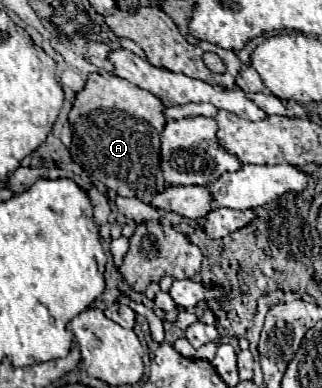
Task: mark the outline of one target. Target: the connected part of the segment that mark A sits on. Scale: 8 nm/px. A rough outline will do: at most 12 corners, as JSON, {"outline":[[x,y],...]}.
{"outline":[[92,74],[70,112],[72,160],[146,204],[166,188],[166,106]]}

